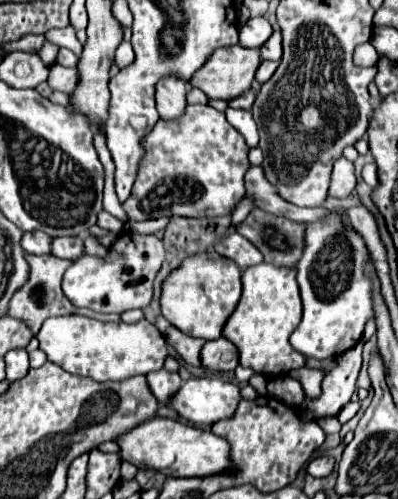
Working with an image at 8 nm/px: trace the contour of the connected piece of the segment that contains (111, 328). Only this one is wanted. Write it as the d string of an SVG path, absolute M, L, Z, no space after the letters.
M76 315L54 317L54 319L46 319L46 323L42 325L42 331L38 335L38 341L40 341L40 349L48 355L48 361L56 363L58 367L62 367L64 371L68 371L72 375L90 377L94 381L122 381L122 379L130 379L134 375L148 375L152 371L160 371L168 357L168 349L166 349L166 341L162 339L162 333L148 319L140 319L132 325L128 325L122 321L120 323L100 323L96 319L76 317Z

